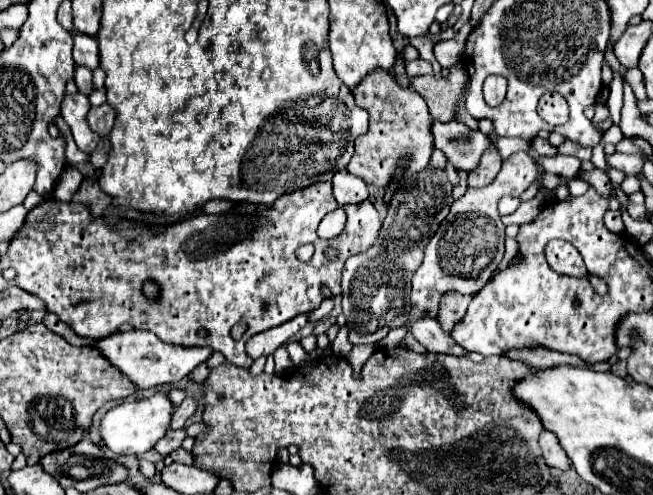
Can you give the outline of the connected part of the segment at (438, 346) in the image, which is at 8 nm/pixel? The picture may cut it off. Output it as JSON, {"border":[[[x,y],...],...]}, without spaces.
{"border":[[[438,319],[416,321],[416,325],[412,325],[412,335],[430,353],[444,353],[444,355],[456,355],[456,357],[468,355],[466,349],[460,349],[460,345],[456,345],[456,341],[452,341],[452,337],[440,329]]]}

